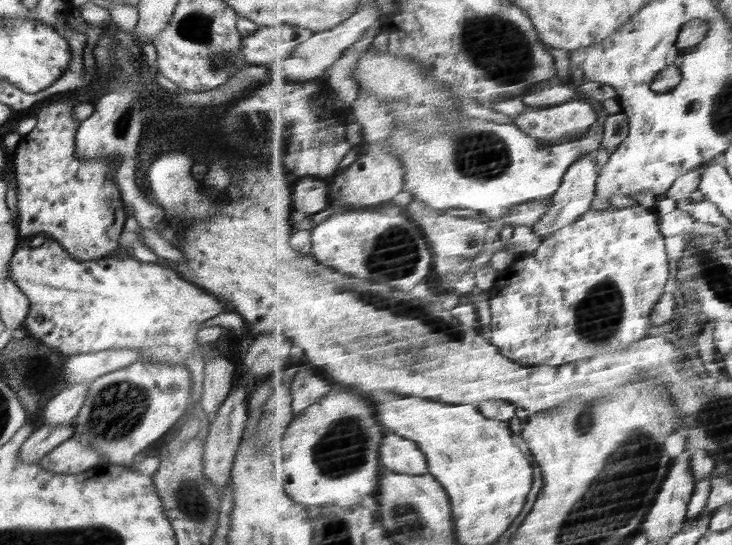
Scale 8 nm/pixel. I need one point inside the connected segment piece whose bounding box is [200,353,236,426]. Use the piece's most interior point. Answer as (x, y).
(218, 372)

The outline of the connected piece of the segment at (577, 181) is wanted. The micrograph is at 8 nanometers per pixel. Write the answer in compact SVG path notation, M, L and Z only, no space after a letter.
M591 154L581 158L577 164L574 164L574 166L570 168L569 174L566 174L561 189L558 190L552 198L552 202L554 202L552 209L544 215L542 221L538 221L538 223L533 226L533 230L537 236L542 236L545 239L549 235L558 232L558 230L562 230L562 228L578 222L584 214L592 210L592 202L594 202L594 198L597 198L597 184L601 176L597 166L595 156Z

